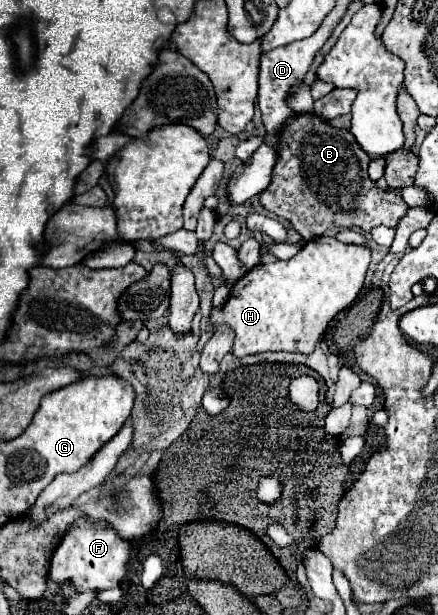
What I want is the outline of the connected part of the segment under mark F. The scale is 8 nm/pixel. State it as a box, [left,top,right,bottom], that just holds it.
[50,518,130,592]

